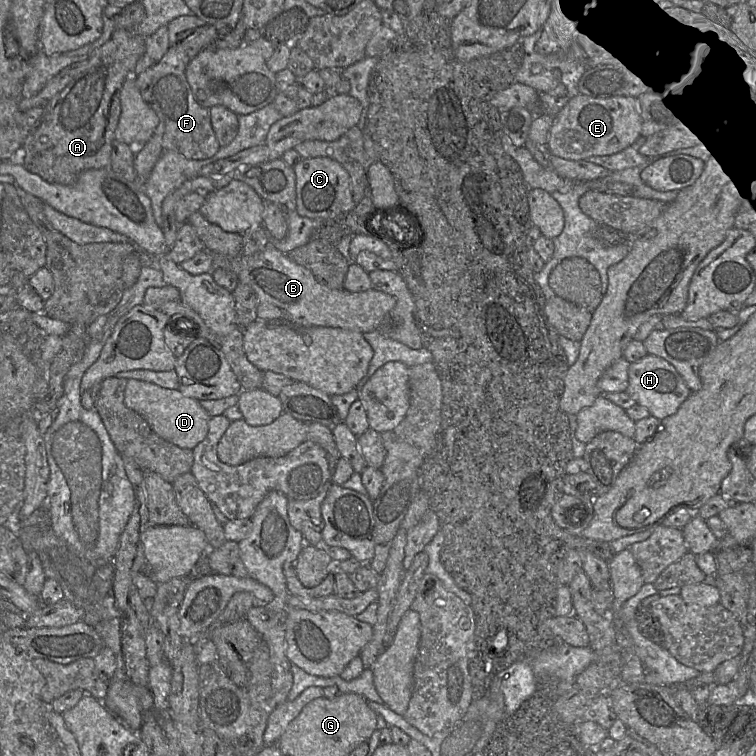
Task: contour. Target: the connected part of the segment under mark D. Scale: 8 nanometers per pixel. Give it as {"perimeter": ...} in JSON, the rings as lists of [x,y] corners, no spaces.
{"perimeter":[[[129,379],[125,389],[124,404],[140,414],[158,436],[182,449],[193,450],[207,436],[211,416],[202,407],[200,401],[186,397],[178,390]]]}

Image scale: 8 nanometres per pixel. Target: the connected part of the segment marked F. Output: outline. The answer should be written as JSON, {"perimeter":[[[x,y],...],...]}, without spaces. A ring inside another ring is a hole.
{"perimeter":[[[242,16],[236,27],[229,32],[219,32],[215,26],[207,25],[188,40],[171,45],[158,63],[139,74],[133,74],[142,99],[164,123],[165,132],[162,139],[164,151],[175,151],[191,160],[208,159],[219,151],[220,145],[211,125],[209,108],[201,106],[195,100],[185,70],[189,62],[205,48],[240,47],[244,43],[246,29]]]}

